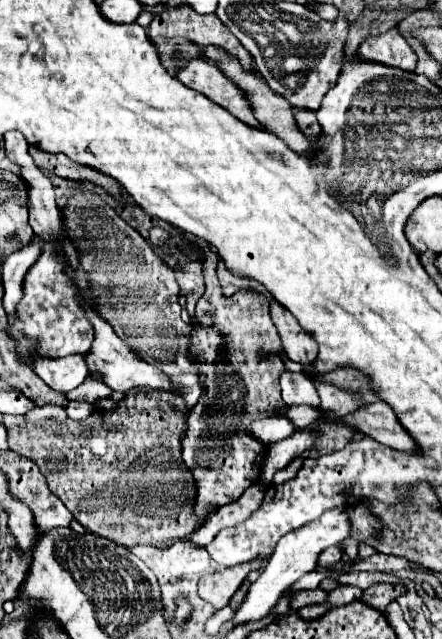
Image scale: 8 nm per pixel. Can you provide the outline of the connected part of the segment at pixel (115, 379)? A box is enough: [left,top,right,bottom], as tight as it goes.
[78,297,182,395]

